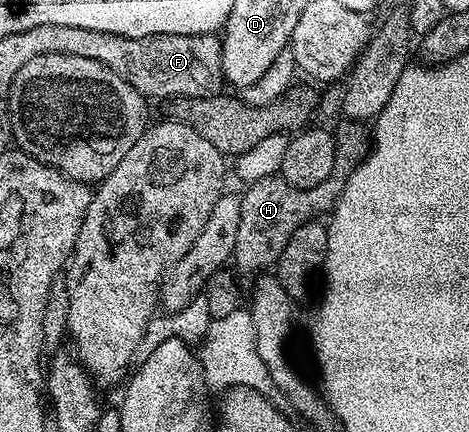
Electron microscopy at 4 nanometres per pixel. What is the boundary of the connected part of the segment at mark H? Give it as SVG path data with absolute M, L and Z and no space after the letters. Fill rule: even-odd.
M343 121L339 130L333 131L336 144L336 164L334 174L324 184L316 184L316 188L301 190L288 184L281 176L265 178L259 182L251 182L245 187L246 194L241 195L240 228L236 232L236 248L233 261L249 276L266 272L277 263L280 252L284 252L284 244L292 240L292 232L305 222L312 222L329 215L350 173L357 168L358 163L365 160L372 145L371 135L361 122Z

